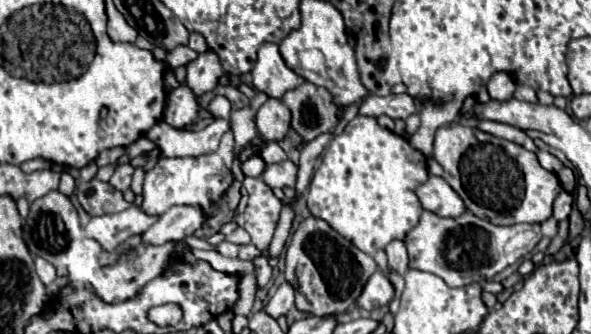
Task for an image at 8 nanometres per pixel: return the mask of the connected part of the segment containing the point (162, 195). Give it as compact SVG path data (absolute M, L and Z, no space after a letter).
M226 132L220 148L216 152L198 156L198 158L160 158L154 168L150 168L144 176L144 202L142 210L148 214L164 214L174 204L190 204L202 206L204 212L222 198L222 194L232 184L232 160L234 160L234 136Z

